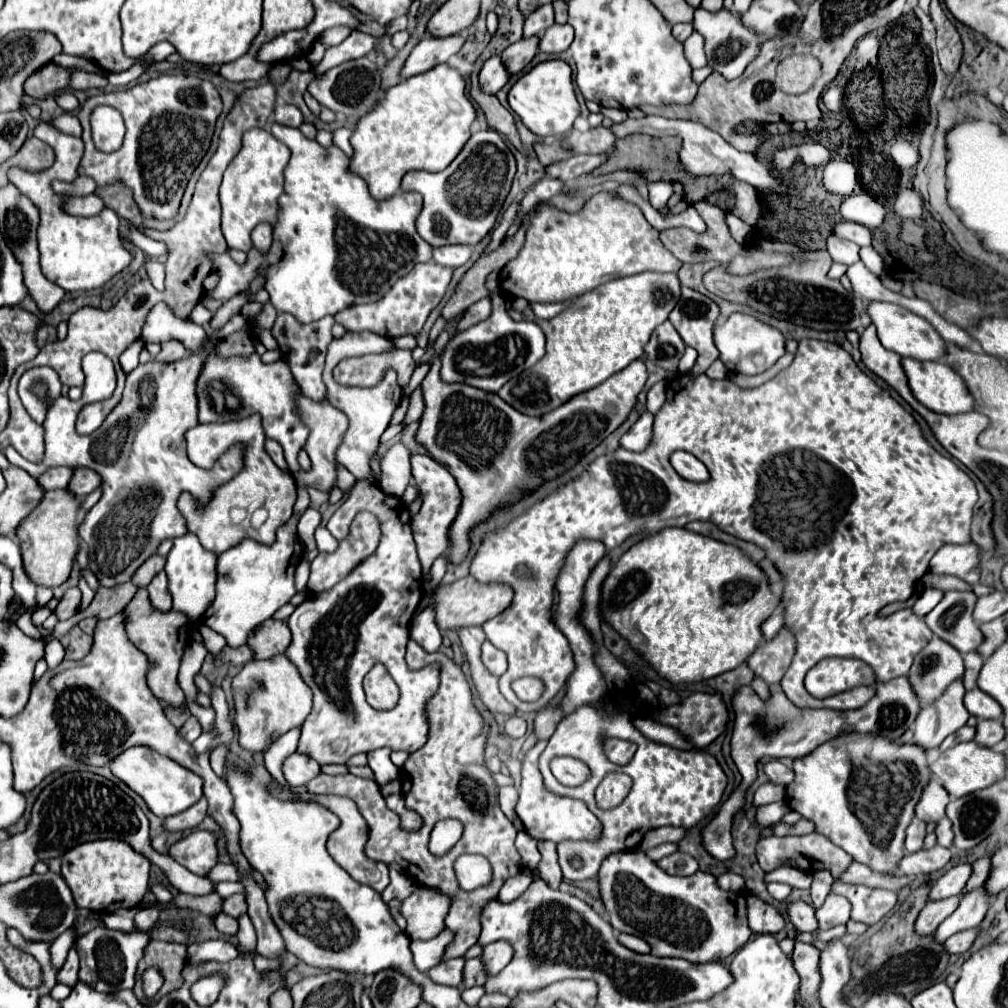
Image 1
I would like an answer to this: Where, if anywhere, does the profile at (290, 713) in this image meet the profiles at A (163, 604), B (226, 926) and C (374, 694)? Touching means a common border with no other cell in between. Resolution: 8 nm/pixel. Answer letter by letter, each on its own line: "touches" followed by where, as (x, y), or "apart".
A: apart
B: apart
C: apart

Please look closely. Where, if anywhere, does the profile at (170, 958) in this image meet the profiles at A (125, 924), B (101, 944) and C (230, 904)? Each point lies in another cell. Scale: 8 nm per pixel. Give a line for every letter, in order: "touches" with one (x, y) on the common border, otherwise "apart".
A: apart
B: touches (143, 953)
C: apart

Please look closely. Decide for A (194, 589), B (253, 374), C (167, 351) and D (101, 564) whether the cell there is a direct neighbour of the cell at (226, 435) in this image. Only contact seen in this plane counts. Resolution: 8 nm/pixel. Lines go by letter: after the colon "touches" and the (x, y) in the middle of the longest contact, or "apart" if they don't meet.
A: touches (200, 542)
B: touches (240, 419)
C: apart
D: touches (216, 460)

